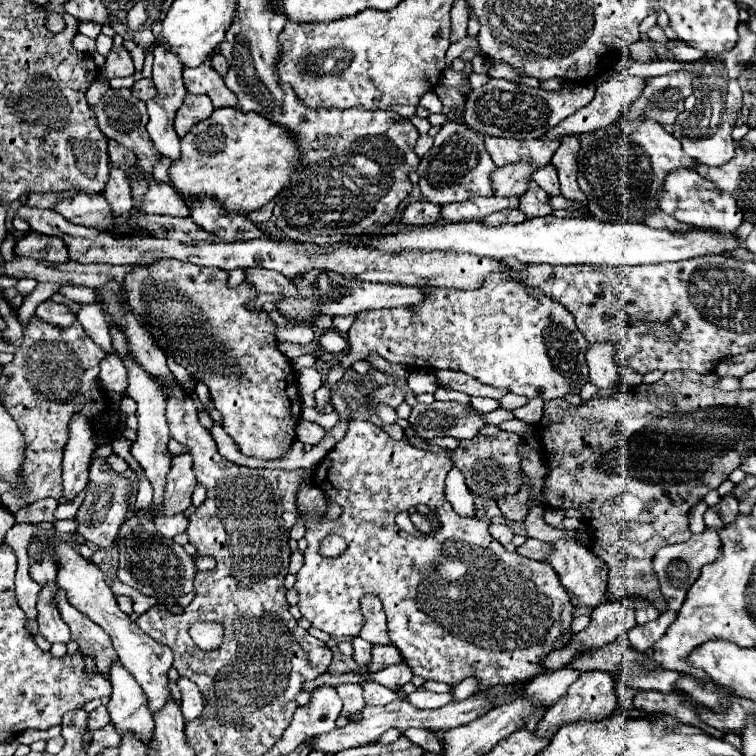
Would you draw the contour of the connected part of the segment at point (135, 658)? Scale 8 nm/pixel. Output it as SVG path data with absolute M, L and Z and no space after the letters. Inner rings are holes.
M50 542L50 544L58 558L60 586L68 592L68 598L72 600L72 604L76 604L76 608L80 608L80 612L88 614L90 620L94 620L96 624L100 624L106 630L120 662L136 678L136 682L144 688L144 694L148 696L150 712L160 710L168 698L168 668L172 666L172 650L164 644L158 644L148 634L144 634L138 628L138 624L132 622L130 616L126 616L118 608L110 586L106 586L104 572L96 564L84 560L70 542Z

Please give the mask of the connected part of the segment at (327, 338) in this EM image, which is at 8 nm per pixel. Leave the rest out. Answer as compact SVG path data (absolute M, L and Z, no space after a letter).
M329 330L321 335L320 347L335 354L344 351L346 342L336 331Z

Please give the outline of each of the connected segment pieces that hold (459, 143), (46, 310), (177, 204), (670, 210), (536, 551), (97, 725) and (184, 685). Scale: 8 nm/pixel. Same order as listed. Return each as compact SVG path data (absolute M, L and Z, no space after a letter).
M446 122L434 138L434 146L418 164L418 174L420 174L418 186L428 202L434 202L434 204L464 202L476 196L494 194L494 184L492 184L494 170L496 170L496 164L486 152L480 136L464 124Z
M50 300L42 302L38 308L36 308L36 316L46 322L46 324L52 324L52 326L58 326L58 328L68 328L76 316L62 304L54 304Z
M150 182L150 190L146 192L140 210L146 214L170 214L170 216L188 216L188 206L178 196L178 192L170 184Z
M672 172L664 182L664 196L660 198L660 210L674 216L680 222L694 224L698 228L714 228L718 232L734 232L742 224L742 210L736 200L726 192L720 192L712 182L692 172Z
M528 538L520 548L518 548L520 556L526 556L526 558L532 558L532 560L538 560L538 562L544 562L546 556L550 556L554 550L548 542L542 542L542 540L534 540L534 538Z
M100 706L100 708L96 708L94 712L90 712L90 718L88 718L87 728L88 731L93 732L100 730L102 726L106 726L106 724L108 723L110 723L108 710L106 710L106 706Z
M178 678L178 688L180 688L180 694L182 694L182 714L186 720L194 720L200 716L202 712L202 694L200 690L196 688L196 684L192 680L186 680L186 678Z

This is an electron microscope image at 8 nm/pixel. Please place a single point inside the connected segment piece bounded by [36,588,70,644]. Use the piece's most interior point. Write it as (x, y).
(52, 628)

